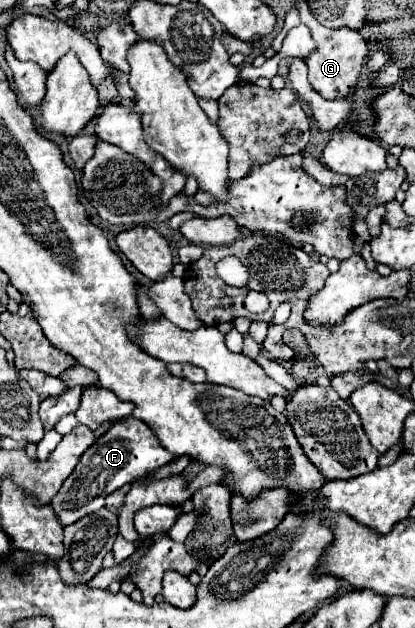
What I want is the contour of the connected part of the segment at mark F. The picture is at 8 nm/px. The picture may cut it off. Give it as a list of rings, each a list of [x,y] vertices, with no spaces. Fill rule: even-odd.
[[[130,416],[114,424],[94,446],[90,446],[82,454],[80,462],[76,464],[72,474],[64,480],[60,492],[52,498],[50,506],[56,510],[56,518],[60,518],[60,524],[70,526],[80,518],[98,512],[104,506],[104,498],[114,490],[134,482],[136,478],[148,472],[154,472],[156,468],[168,464],[170,460],[174,460],[174,456],[168,454],[164,446],[160,446],[152,430],[144,422]]]

